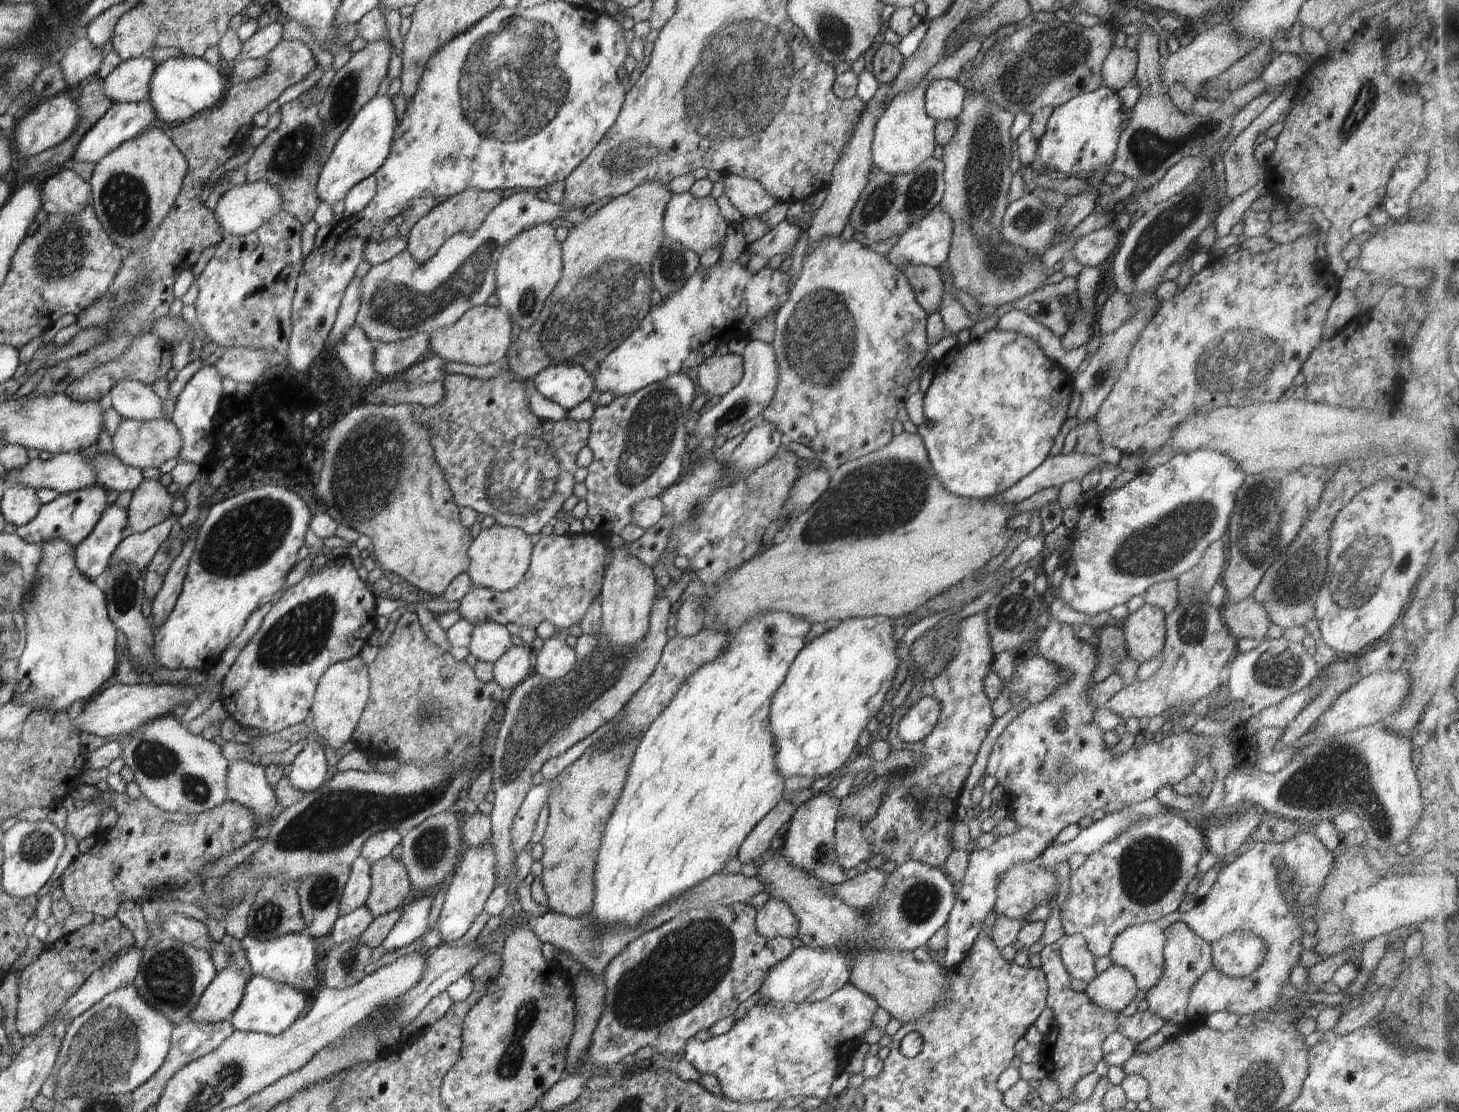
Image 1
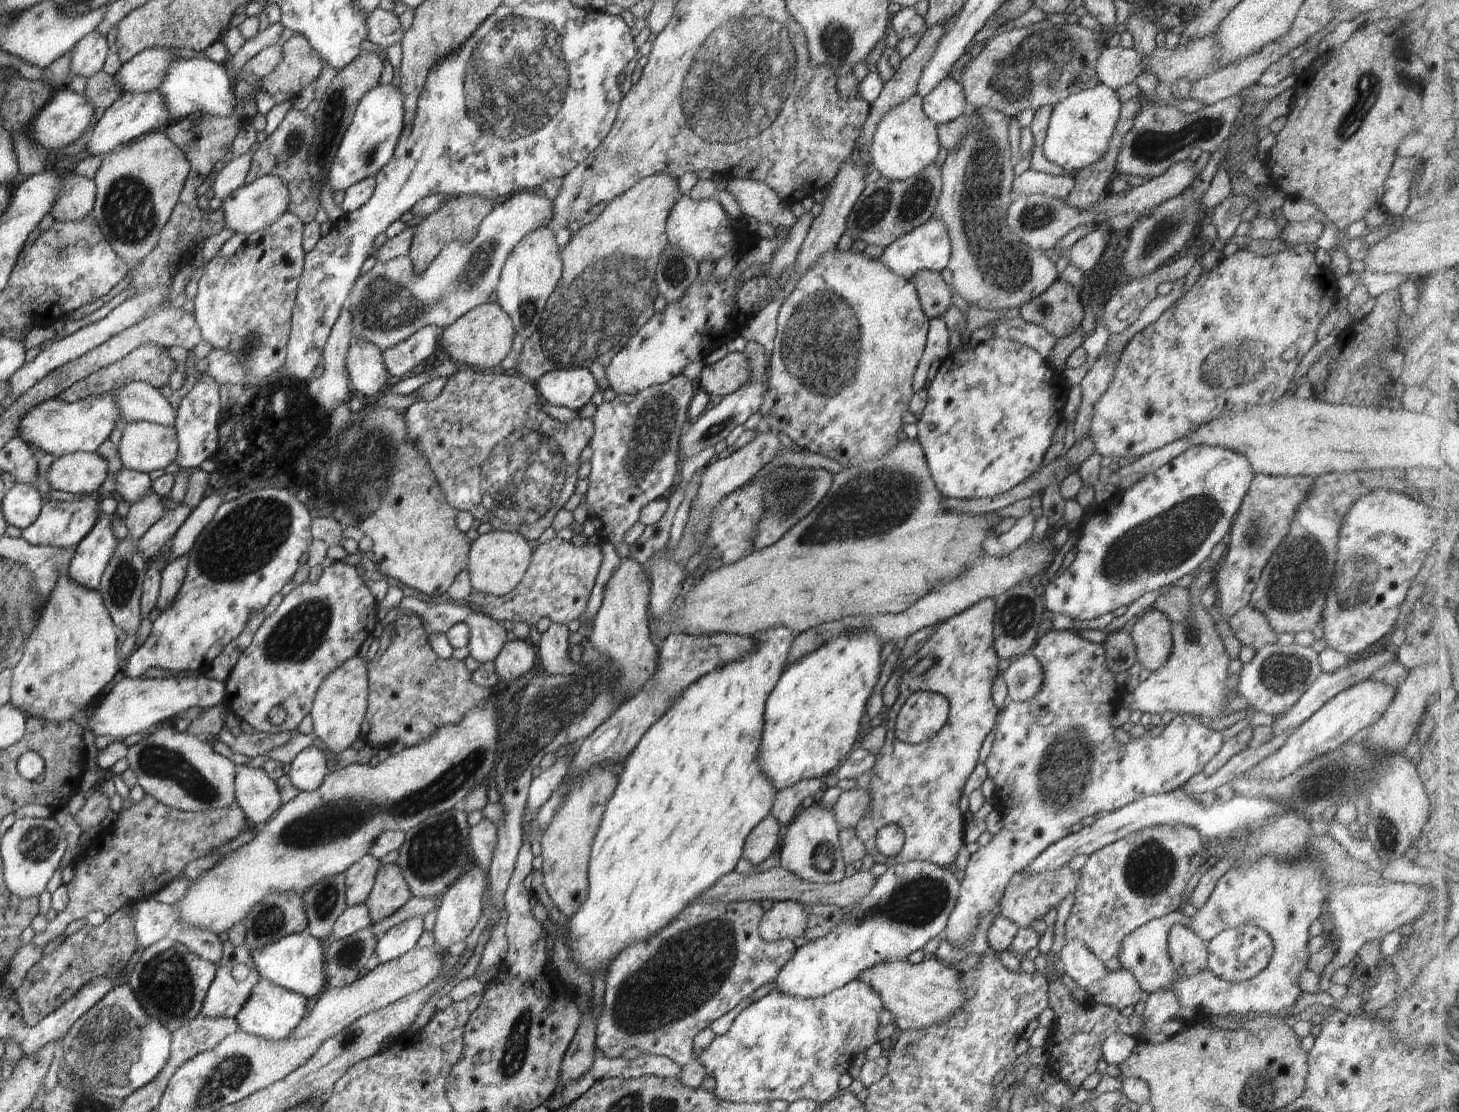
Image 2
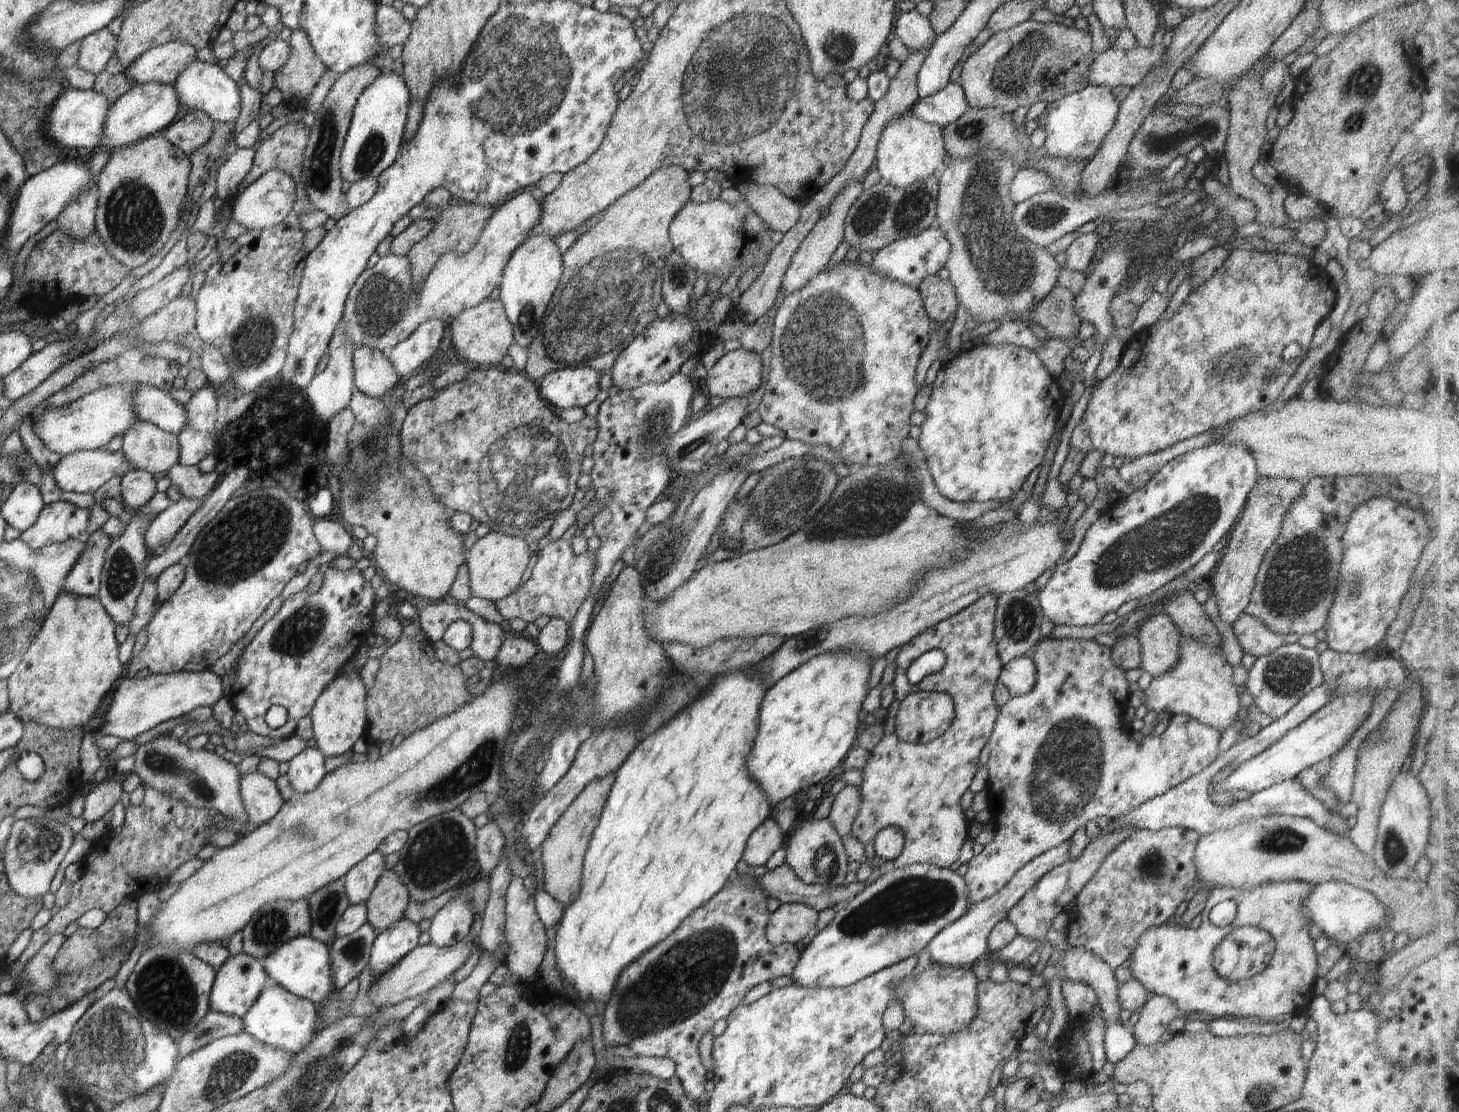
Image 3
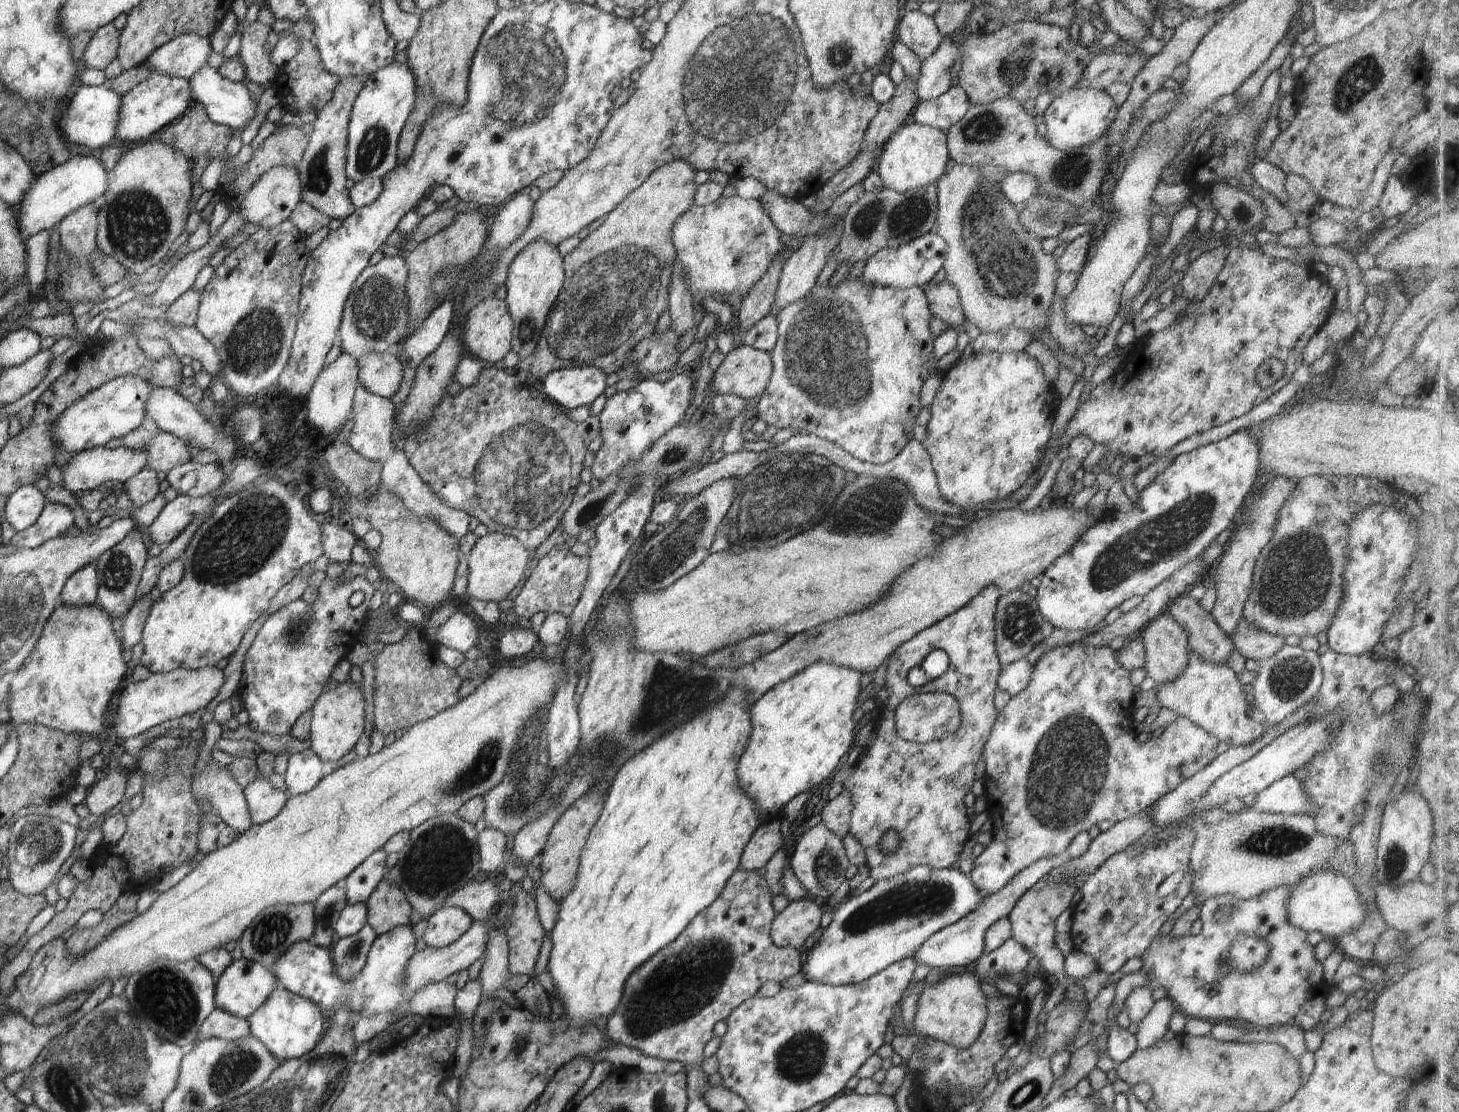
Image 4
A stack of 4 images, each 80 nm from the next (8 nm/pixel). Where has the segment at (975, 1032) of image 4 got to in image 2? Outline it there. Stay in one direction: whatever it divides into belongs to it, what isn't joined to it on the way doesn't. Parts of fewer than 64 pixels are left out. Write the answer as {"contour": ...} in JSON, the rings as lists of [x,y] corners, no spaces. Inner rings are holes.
{"contour":[[[907,958],[878,963],[862,971],[856,980],[870,985],[879,994],[883,1008],[894,1014],[893,1027],[902,1031],[931,1027],[957,1013],[967,1000],[963,998],[960,972],[934,958],[912,964]]]}

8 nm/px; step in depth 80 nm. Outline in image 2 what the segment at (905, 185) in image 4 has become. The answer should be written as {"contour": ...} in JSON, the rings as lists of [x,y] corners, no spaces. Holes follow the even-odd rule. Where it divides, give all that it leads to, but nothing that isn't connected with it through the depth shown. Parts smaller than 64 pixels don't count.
{"contour":[[[917,92],[894,105],[880,119],[873,141],[869,146],[869,167],[893,181],[903,181],[920,172],[926,165],[936,162],[941,146],[937,137],[937,124],[923,111],[923,97]]]}

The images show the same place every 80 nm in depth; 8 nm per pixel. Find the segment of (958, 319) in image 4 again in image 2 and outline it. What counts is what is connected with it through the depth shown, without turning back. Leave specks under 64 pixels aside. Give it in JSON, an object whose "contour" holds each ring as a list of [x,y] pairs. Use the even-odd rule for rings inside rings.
{"contour":[[[919,270],[913,274],[912,281],[916,287],[922,310],[929,319],[942,317],[952,305],[949,287],[938,271]]]}

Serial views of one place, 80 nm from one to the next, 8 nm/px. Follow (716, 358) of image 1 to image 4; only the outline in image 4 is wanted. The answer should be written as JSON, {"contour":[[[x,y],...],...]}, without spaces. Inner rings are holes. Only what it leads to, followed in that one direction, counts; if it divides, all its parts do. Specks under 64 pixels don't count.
{"contour":[[[740,345],[730,351],[712,374],[710,382],[716,394],[736,394],[744,400],[754,396],[760,396],[767,387],[770,380],[773,364],[769,351],[759,351],[748,345]]]}

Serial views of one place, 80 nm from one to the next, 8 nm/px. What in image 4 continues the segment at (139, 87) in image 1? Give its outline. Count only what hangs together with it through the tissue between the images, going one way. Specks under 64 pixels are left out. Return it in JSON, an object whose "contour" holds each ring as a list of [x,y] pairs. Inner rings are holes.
{"contour":[[[193,33],[178,35],[154,50],[142,65],[149,66],[154,73],[159,75],[168,75],[188,80],[199,68],[208,64],[208,57],[211,52],[212,48],[209,38],[197,37]]]}

